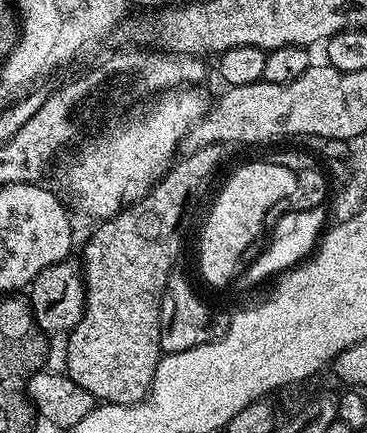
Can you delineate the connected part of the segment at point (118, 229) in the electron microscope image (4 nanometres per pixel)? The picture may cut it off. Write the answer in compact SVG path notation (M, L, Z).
M214 143L205 145L205 149L197 149L197 153L176 158L163 178L142 199L135 200L110 219L102 220L83 247L81 266L83 284L87 287L87 300L81 321L77 321L77 325L67 336L69 349L65 373L99 403L129 405L147 398L153 373L157 373L161 358L159 310L167 279L173 273L174 267L171 266L179 255L179 222L183 219L187 198L201 194L210 185L211 178L223 159L223 151L224 144Z

